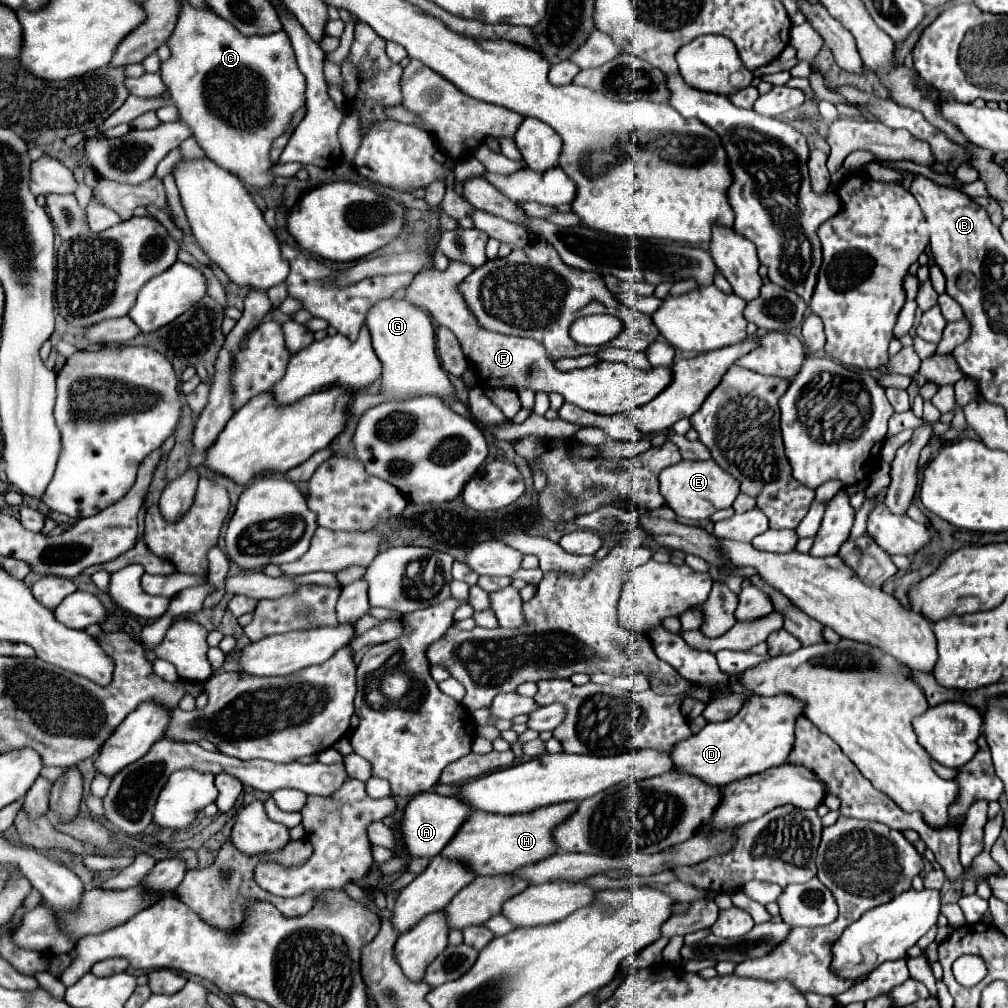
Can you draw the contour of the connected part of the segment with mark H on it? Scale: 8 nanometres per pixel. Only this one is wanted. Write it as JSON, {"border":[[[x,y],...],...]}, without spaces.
{"border":[[[563,801],[559,805],[547,805],[543,809],[535,809],[531,813],[517,815],[499,815],[487,811],[473,811],[467,823],[459,829],[459,833],[449,841],[443,849],[443,855],[449,859],[459,859],[469,865],[477,875],[495,875],[495,873],[513,873],[519,867],[543,861],[559,851],[553,831],[565,819],[569,819],[577,801]]]}

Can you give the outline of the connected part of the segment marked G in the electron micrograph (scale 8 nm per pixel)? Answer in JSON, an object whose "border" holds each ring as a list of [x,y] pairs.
{"border":[[[381,299],[367,313],[367,325],[373,337],[373,349],[383,367],[383,393],[391,401],[403,401],[415,395],[439,395],[445,403],[455,395],[447,373],[443,371],[435,353],[435,333],[427,311],[409,303],[407,299]]]}

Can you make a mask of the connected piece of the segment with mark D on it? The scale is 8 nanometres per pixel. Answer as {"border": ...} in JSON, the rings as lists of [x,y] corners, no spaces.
{"border":[[[787,693],[773,697],[751,695],[733,719],[707,723],[697,735],[675,745],[671,757],[675,757],[677,771],[687,771],[709,785],[729,785],[731,781],[787,763],[795,743],[795,721],[803,711],[805,703]]]}

